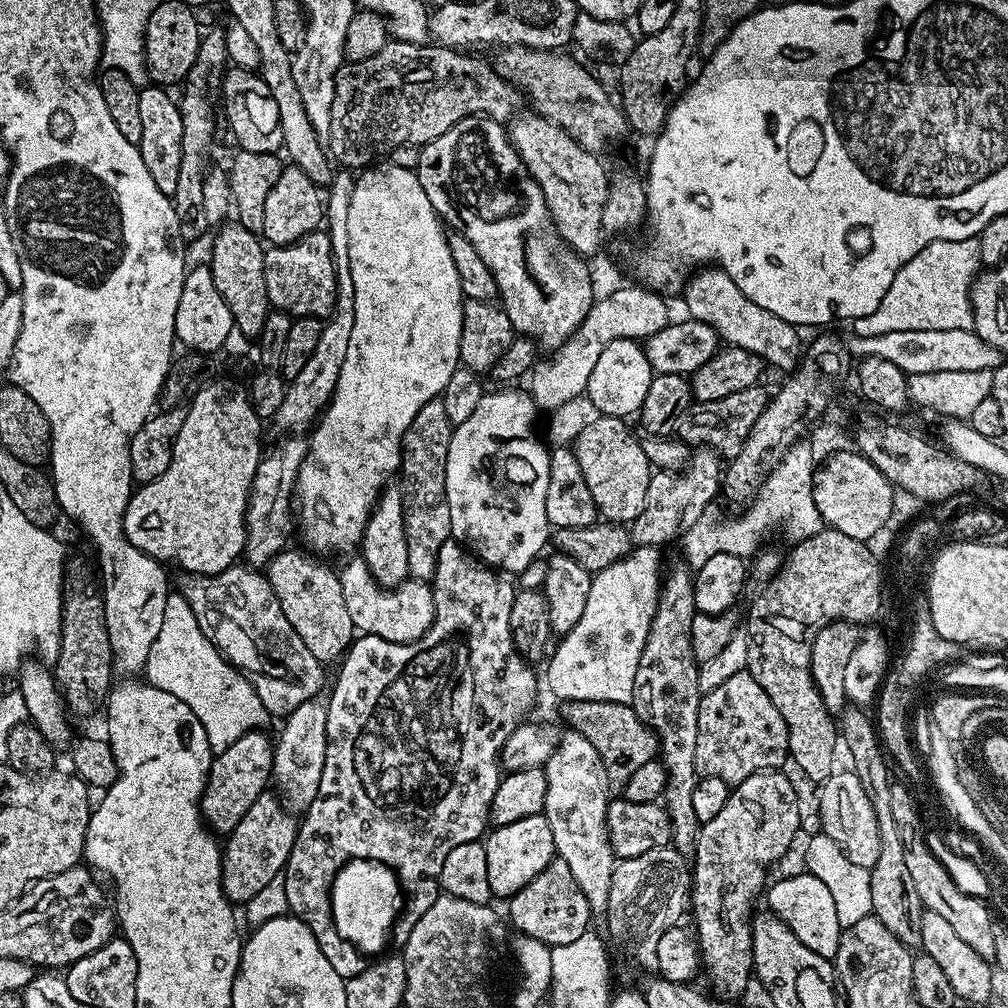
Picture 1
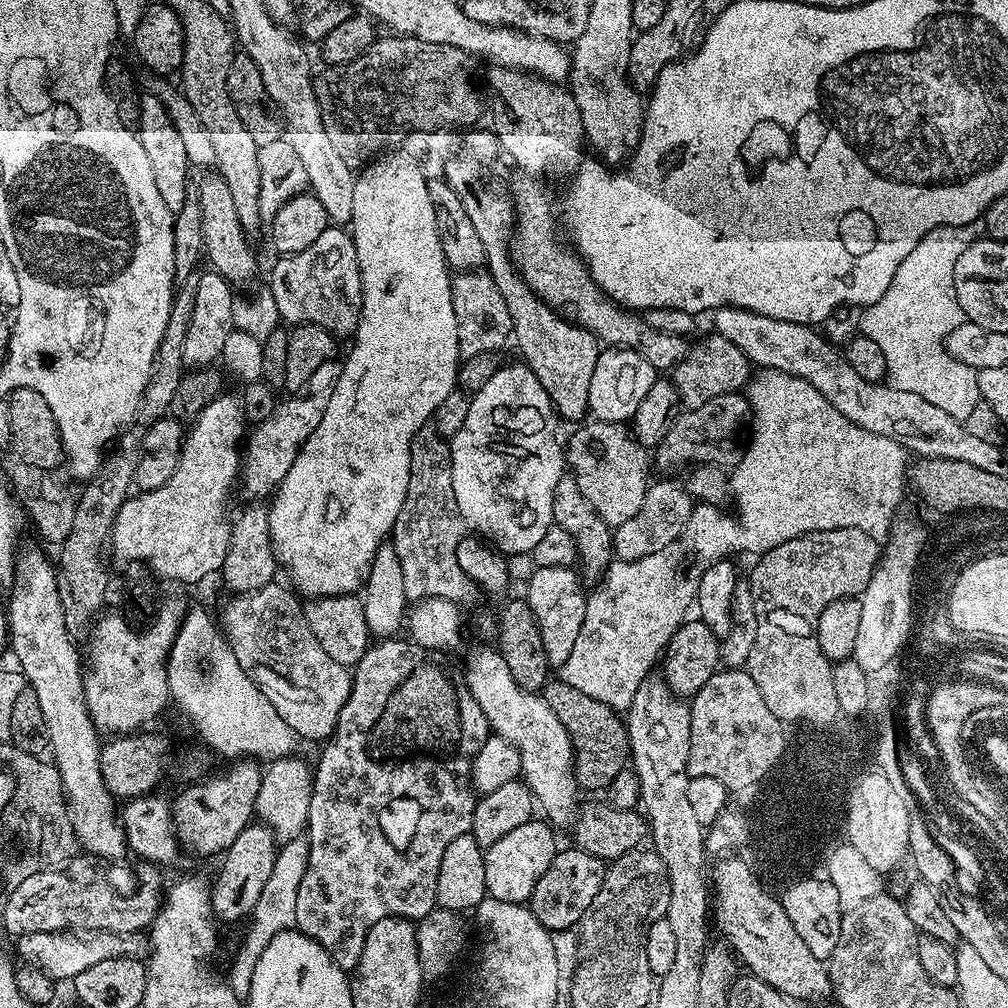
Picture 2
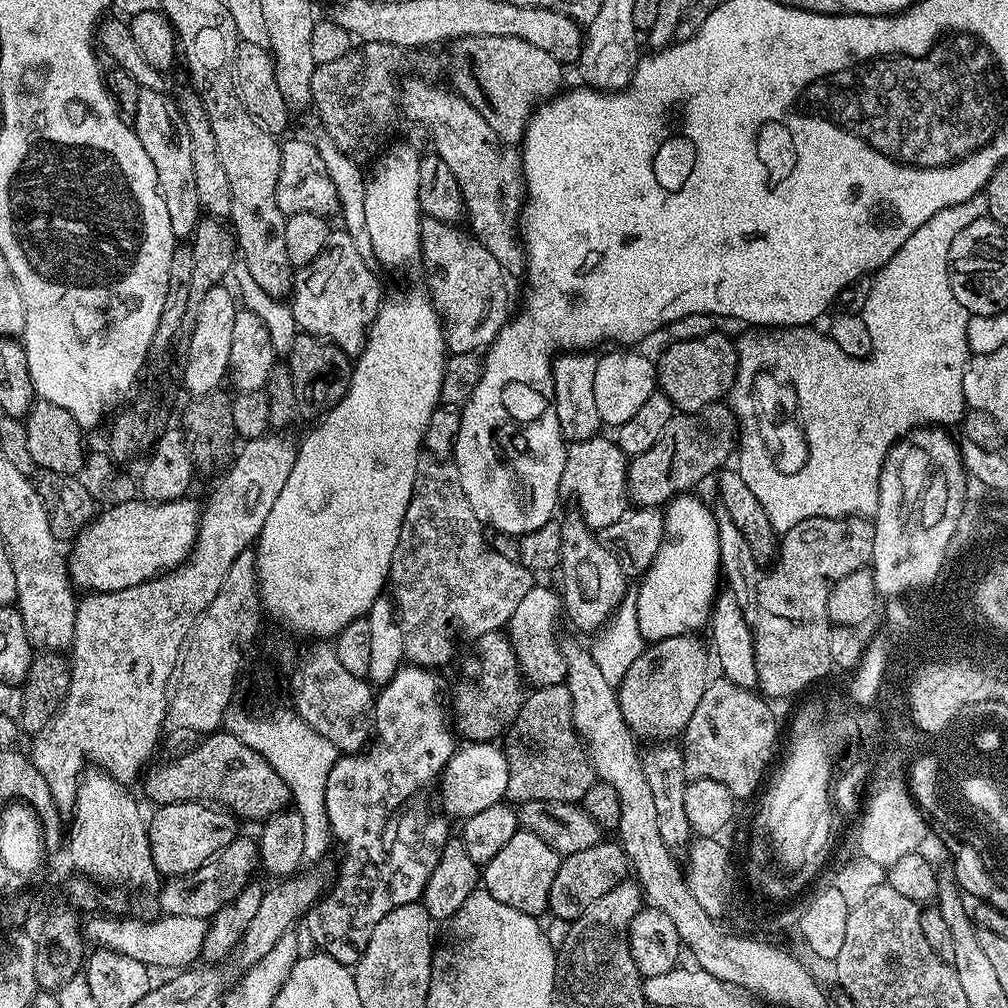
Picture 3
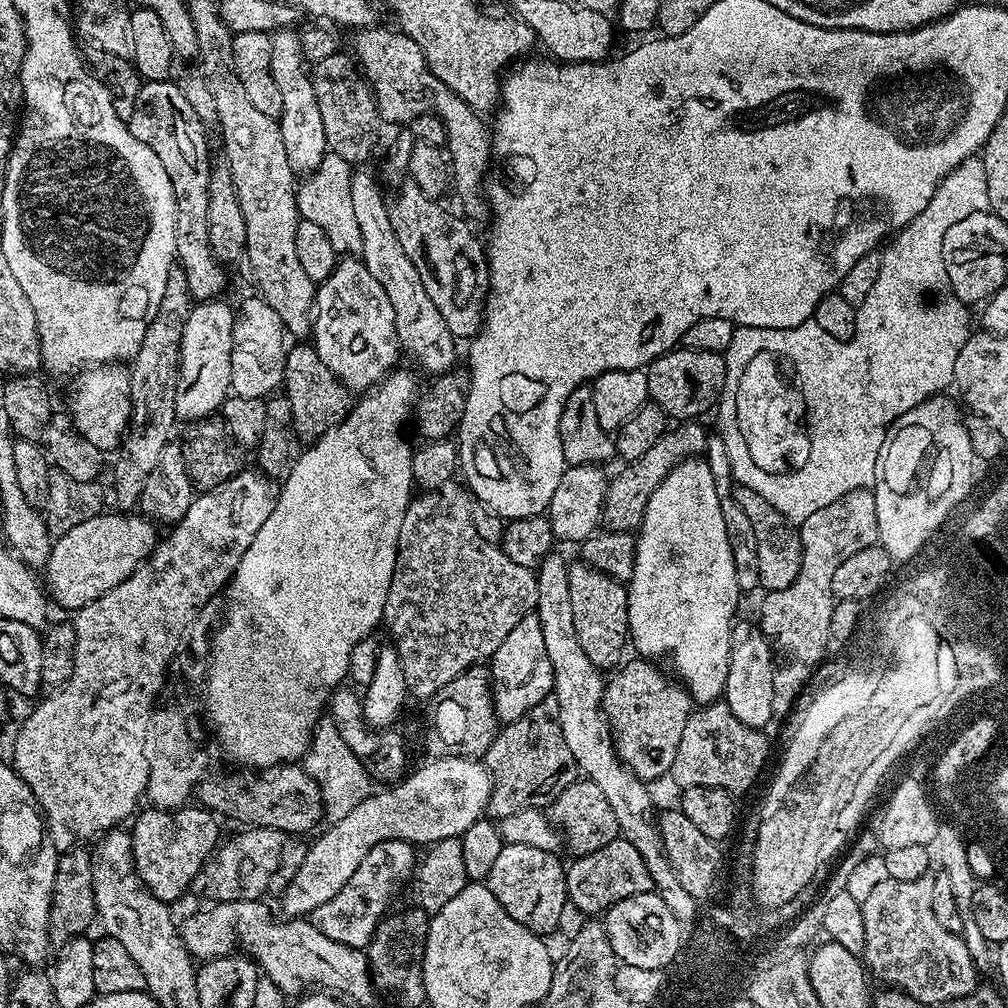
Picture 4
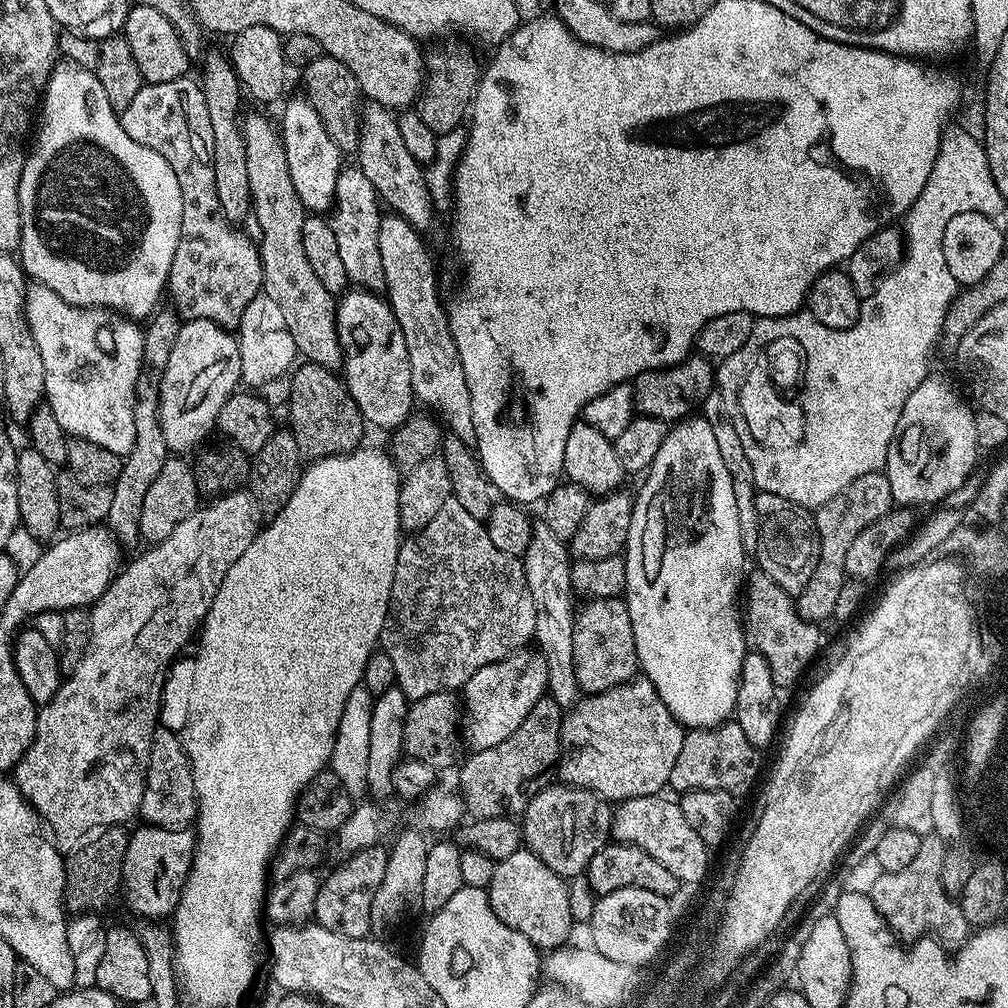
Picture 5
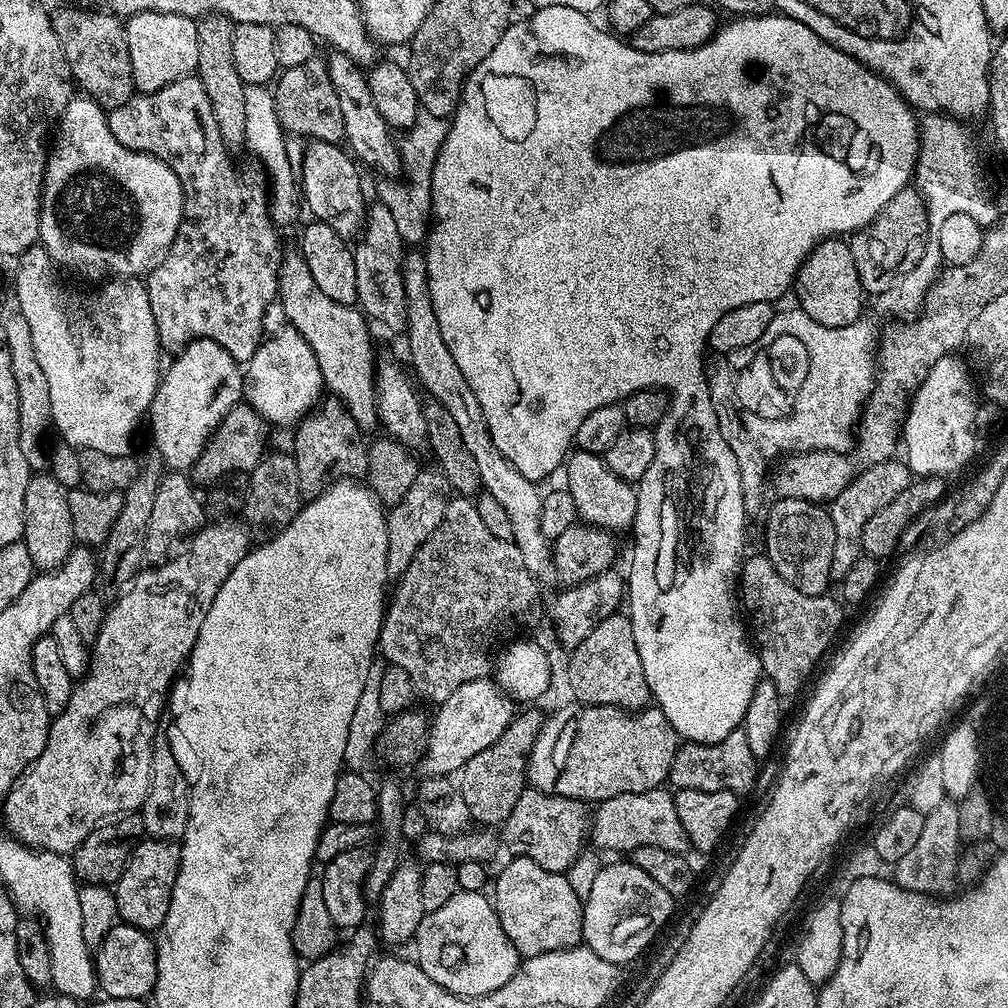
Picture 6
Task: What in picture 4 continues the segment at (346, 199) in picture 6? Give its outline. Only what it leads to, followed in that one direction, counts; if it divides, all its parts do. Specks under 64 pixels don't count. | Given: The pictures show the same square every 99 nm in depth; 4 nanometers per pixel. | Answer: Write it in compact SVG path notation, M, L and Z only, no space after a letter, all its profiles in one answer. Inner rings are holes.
M277 30L271 33L270 68L274 74L274 82L278 82L278 90L282 90L282 114L278 119L282 130L282 143L286 146L286 158L290 158L293 173L311 174L316 171L329 150L326 130L322 130L318 98L314 98L310 68L303 56L300 35L296 30Z

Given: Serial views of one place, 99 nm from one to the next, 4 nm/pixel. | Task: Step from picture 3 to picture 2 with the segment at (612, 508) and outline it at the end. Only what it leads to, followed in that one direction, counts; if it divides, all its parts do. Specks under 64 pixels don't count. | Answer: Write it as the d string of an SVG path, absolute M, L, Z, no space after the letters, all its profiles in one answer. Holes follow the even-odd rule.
M597 419L588 423L577 427L581 428L569 438L568 444L566 440L566 464L590 506L598 510L609 526L615 526L634 518L634 514L642 510L650 483L650 452L633 438L624 424Z

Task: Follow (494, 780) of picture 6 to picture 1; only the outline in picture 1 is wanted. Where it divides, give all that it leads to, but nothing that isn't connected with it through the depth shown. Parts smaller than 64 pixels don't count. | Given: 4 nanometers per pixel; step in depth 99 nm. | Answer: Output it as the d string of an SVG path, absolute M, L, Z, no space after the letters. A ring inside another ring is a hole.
M570 700L563 705L564 720L573 732L582 734L594 750L598 750L598 758L608 776L607 785L613 793L623 793L626 782L646 762L657 759L658 745L656 736L638 718L631 704L618 702L586 702L585 700Z

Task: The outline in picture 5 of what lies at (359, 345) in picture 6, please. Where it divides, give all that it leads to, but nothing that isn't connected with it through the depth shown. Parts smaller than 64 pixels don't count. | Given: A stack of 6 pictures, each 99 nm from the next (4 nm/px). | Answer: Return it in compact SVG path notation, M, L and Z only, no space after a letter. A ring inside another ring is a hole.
M252 112L248 117L245 115L242 120L242 131L244 137L244 146L246 152L246 167L247 177L250 180L250 194L252 196L251 215L255 218L256 224L260 227L260 240L258 236L258 247L260 250L260 261L262 262L262 274L264 275L264 286L262 292L269 295L270 298L274 298L276 305L279 305L279 309L282 310L283 319L286 321L286 329L290 332L291 337L294 340L294 346L297 353L305 361L313 364L320 364L323 368L335 369L337 365L341 363L342 353L340 350L340 339L336 333L336 306L337 301L334 299L333 293L326 290L326 286L322 286L322 282L318 282L317 276L314 274L313 268L310 266L309 260L306 259L306 250L302 250L302 226L304 225L304 218L306 215L306 209L304 203L298 198L298 190L294 190L294 182L290 182L290 170L286 166L286 150L284 144L280 141L280 134L275 123L272 124L264 116L259 116L258 113Z

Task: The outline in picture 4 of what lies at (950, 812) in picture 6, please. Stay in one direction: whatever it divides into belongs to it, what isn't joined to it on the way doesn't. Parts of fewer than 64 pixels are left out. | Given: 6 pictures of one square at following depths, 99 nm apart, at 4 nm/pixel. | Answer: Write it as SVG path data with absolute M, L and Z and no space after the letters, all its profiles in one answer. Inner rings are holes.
M928 873L924 876L919 876L916 880L898 880L896 881L892 877L888 877L882 882L874 886L874 889L870 890L869 897L861 901L861 920L863 924L863 938L864 947L861 949L861 957L865 969L869 972L869 975L875 980L878 979L882 983L881 985L902 991L908 996L913 997L916 1001L920 1001L925 1006L942 1006L946 1001L956 1000L958 997L966 997L972 992L975 992L978 987L978 981L976 981L976 971L978 971L975 960L970 954L969 947L966 946L963 935L953 933L946 930L943 926L938 924L936 916L934 916L934 909L932 909L933 889L935 877Z

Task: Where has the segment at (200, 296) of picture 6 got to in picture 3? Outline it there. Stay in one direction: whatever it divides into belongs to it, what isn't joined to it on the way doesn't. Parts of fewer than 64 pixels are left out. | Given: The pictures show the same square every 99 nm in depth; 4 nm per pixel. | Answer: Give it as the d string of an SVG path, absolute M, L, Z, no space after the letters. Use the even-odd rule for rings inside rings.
M149 88L138 94L138 110L134 131L138 142L150 154L154 170L158 174L158 186L162 202L170 213L170 226L177 238L191 237L202 219L202 209L198 202L198 189L194 187L194 158L190 154L190 134L175 99L165 91L155 92Z

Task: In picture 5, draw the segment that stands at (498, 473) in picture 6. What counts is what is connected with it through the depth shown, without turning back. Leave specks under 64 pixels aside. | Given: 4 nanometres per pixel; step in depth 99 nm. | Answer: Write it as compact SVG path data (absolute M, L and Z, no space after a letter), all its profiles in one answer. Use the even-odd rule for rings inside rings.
M381 215L378 226L378 254L382 254L384 292L388 305L394 310L394 318L398 318L398 326L402 326L402 335L406 337L406 354L410 354L413 397L428 407L425 409L433 410L453 437L472 442L475 441L476 435L470 410L470 390L466 386L466 374L462 374L462 358L458 358L458 346L454 346L454 338L448 329L446 304L443 299L440 301L440 288L436 285L436 270L432 266L432 258L420 236L421 233L401 216ZM542 522L533 523L530 534L530 546L526 546L522 557L526 582L530 586L530 594L534 594L534 637L535 647L546 662L548 675L547 695L560 704L561 709L571 708L581 695L578 678L574 674L574 626L576 612L572 608L574 593L570 574L574 563L570 548L565 541L550 534L550 526Z

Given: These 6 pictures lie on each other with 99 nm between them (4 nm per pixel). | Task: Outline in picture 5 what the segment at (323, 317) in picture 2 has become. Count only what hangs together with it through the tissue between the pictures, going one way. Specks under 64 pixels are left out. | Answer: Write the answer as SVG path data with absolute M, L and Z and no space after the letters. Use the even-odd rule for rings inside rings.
M348 290L339 297L336 306L336 333L340 339L342 353L342 379L348 392L354 398L358 410L365 421L376 428L391 430L404 423L413 415L414 397L410 382L410 354L406 354L406 337L402 335L402 326L394 318L394 310L383 295L367 290Z

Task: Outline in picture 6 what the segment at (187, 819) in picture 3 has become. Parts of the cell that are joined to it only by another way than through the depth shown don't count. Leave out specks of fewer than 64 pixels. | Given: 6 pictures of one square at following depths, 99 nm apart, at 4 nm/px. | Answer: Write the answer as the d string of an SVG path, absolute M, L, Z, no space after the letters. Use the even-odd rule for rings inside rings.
M141 839L132 850L126 870L114 885L119 919L136 928L159 929L166 918L166 910L170 910L170 898L174 890L174 882L178 878L179 865L180 846L177 841Z

